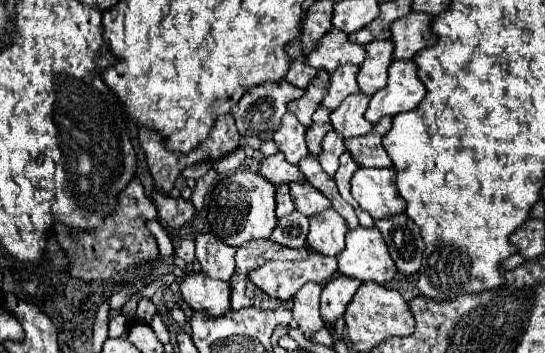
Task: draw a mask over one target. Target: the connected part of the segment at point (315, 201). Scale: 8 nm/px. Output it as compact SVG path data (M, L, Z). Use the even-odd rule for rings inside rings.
M293 183L289 187L291 187L291 199L295 203L295 209L305 217L313 217L315 213L321 213L331 207L331 201L321 191L313 189L313 185L309 183Z

